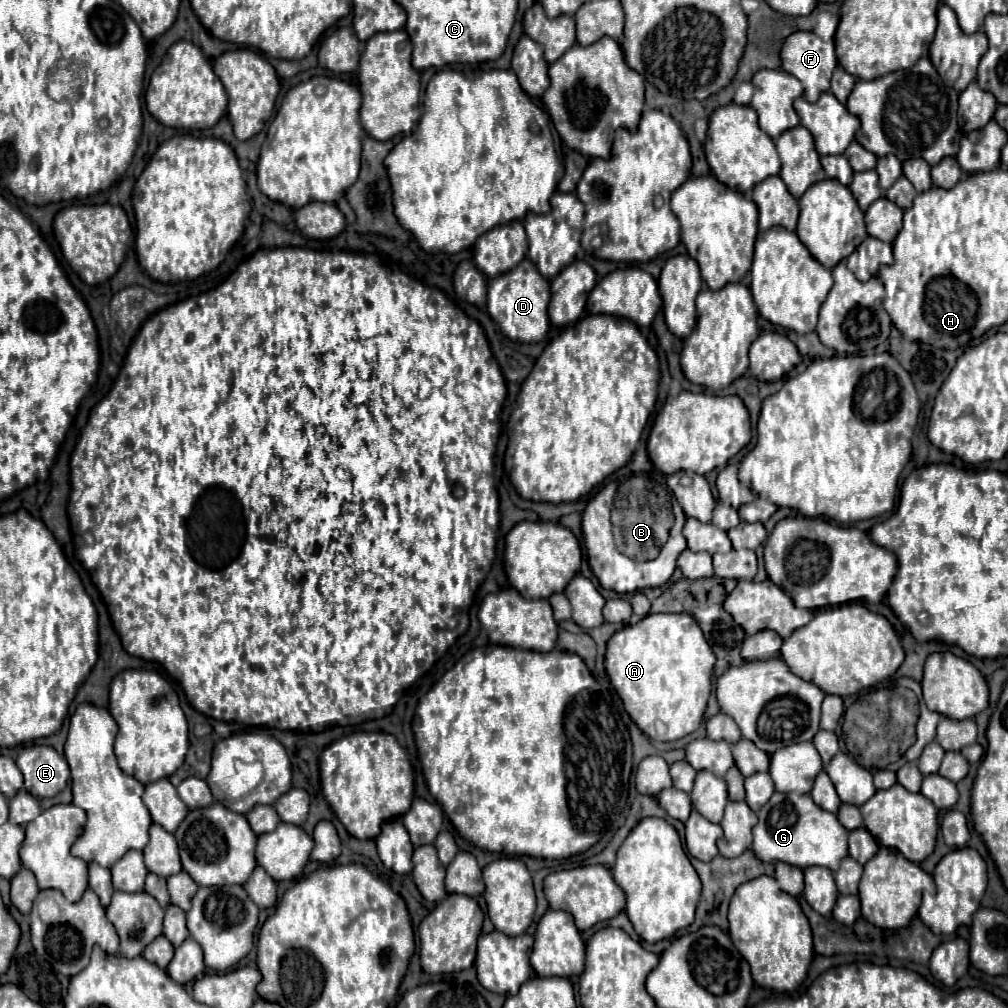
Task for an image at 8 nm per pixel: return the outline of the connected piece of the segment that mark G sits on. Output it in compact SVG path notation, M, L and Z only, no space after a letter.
M773 793L773 797L769 799L769 803L761 807L761 811L757 813L757 817L759 817L759 823L753 829L751 851L753 851L753 855L761 863L783 861L783 863L789 863L789 865L799 867L799 869L807 869L807 867L817 865L817 867L825 867L825 869L837 871L841 859L847 855L847 837L849 837L849 831L841 829L841 823L837 821L837 817L833 813L825 813L823 809L817 809L815 801L809 795Z

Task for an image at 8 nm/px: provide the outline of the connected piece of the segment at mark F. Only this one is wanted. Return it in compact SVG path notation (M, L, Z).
M797 31L787 37L781 49L783 69L793 73L805 87L803 95L807 101L817 101L817 97L829 91L831 73L837 67L833 41L823 41L813 33Z

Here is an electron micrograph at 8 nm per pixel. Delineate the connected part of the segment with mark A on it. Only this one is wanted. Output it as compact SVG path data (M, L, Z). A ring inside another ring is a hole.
M657 613L647 615L637 625L625 625L609 639L605 653L605 671L619 693L625 711L631 721L655 741L677 741L699 729L711 693L713 665L713 651L709 649L697 621L689 613Z

